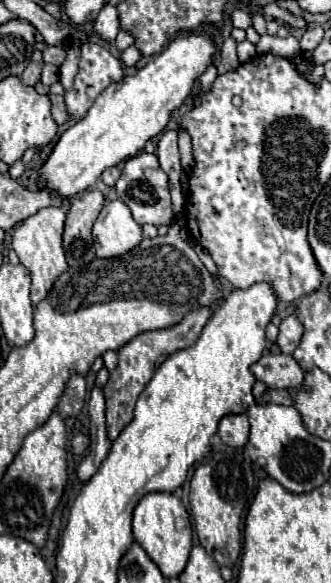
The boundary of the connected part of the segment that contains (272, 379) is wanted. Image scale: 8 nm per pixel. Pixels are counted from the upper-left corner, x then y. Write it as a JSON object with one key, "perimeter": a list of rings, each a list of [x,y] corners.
{"perimeter":[[[264,354],[254,366],[252,374],[256,380],[264,382],[268,388],[294,388],[300,390],[304,386],[304,370],[292,356],[282,354]]]}

